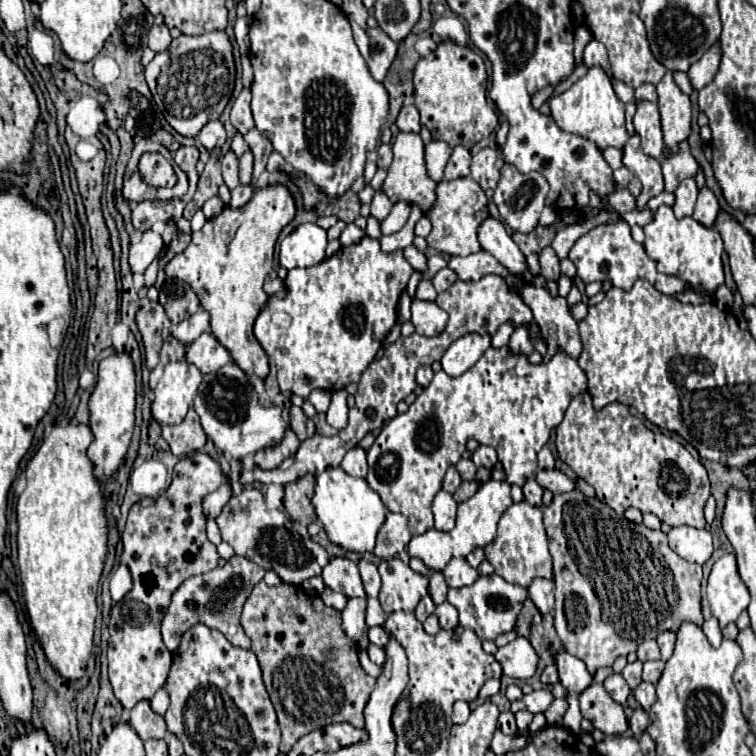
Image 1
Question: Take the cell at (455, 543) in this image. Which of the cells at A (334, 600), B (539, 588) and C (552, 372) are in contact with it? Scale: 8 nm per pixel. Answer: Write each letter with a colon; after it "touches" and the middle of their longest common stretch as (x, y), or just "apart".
A: apart
B: apart
C: touches (423, 532)

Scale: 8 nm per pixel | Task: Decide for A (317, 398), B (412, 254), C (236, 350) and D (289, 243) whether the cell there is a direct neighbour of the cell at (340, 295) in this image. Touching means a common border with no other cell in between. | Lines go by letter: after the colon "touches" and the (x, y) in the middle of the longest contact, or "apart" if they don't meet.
A: touches (318, 388)
B: touches (408, 262)
C: touches (256, 337)
D: touches (307, 266)

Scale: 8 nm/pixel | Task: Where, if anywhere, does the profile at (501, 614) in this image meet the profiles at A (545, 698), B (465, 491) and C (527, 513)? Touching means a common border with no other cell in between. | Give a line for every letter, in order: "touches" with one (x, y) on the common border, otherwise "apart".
A: apart
B: apart
C: touches (507, 580)

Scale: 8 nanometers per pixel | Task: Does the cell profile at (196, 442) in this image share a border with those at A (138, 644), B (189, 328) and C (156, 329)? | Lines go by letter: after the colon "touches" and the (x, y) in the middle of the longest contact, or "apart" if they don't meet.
A: touches (189, 454)
B: apart
C: apart

